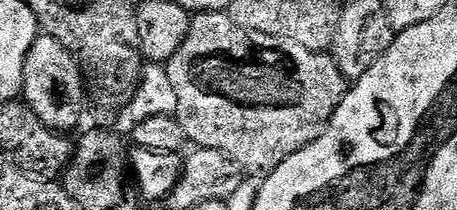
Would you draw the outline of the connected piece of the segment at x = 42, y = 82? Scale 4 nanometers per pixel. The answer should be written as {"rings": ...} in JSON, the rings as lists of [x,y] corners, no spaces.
{"rings":[[[39,34],[23,65],[21,98],[30,114],[49,131],[70,133],[78,123],[78,106],[84,99],[82,74],[74,58],[48,34]]]}

